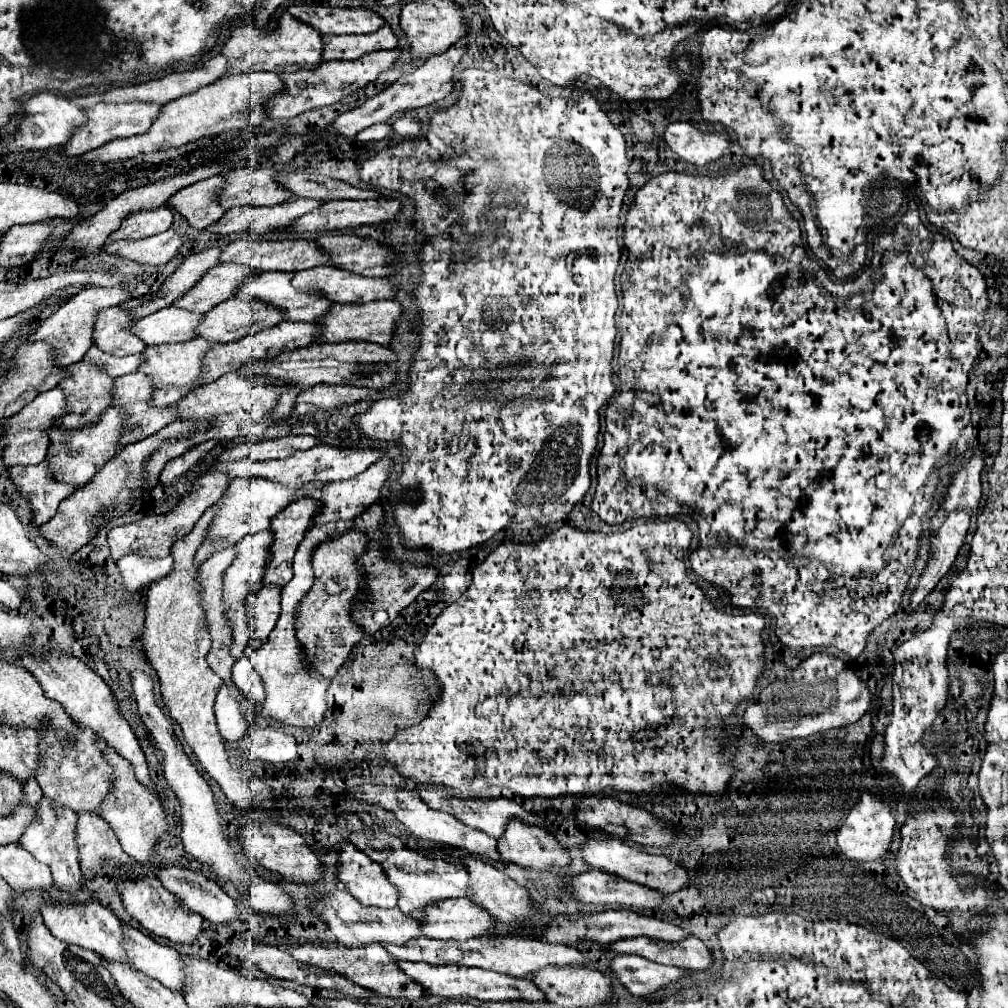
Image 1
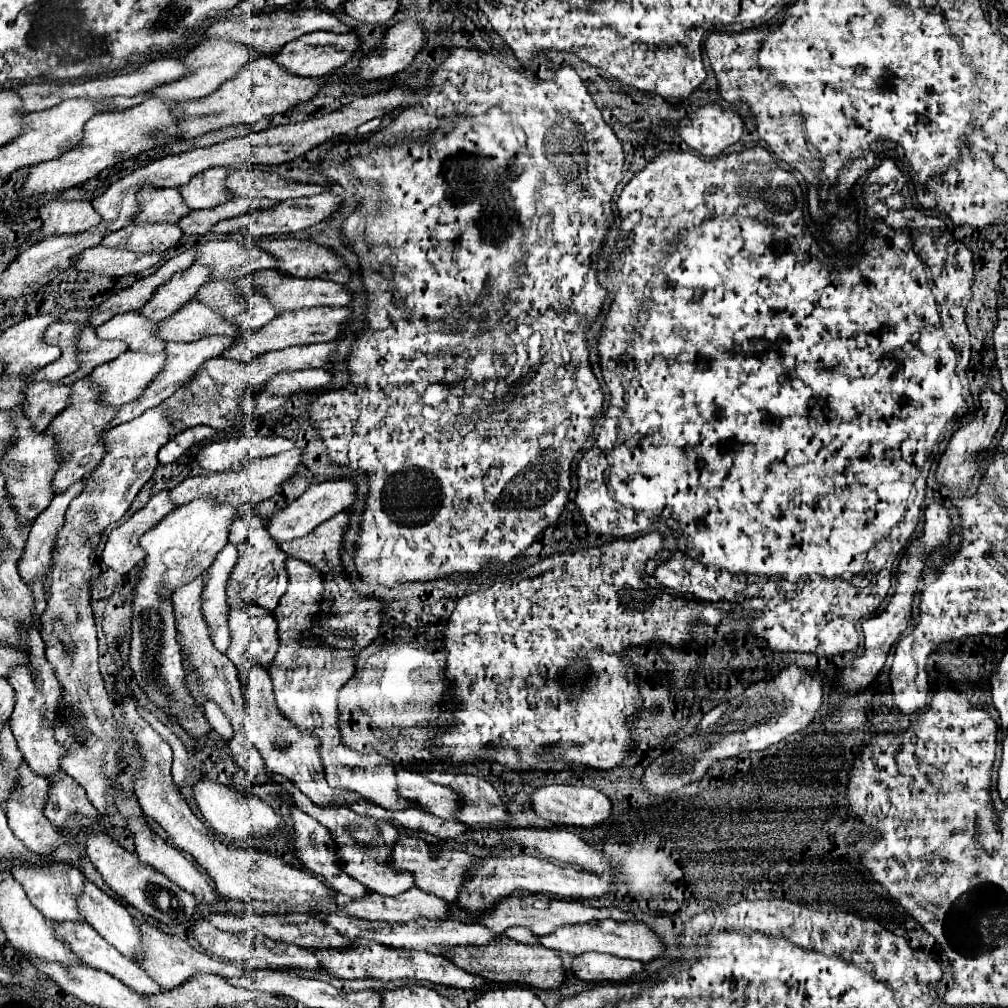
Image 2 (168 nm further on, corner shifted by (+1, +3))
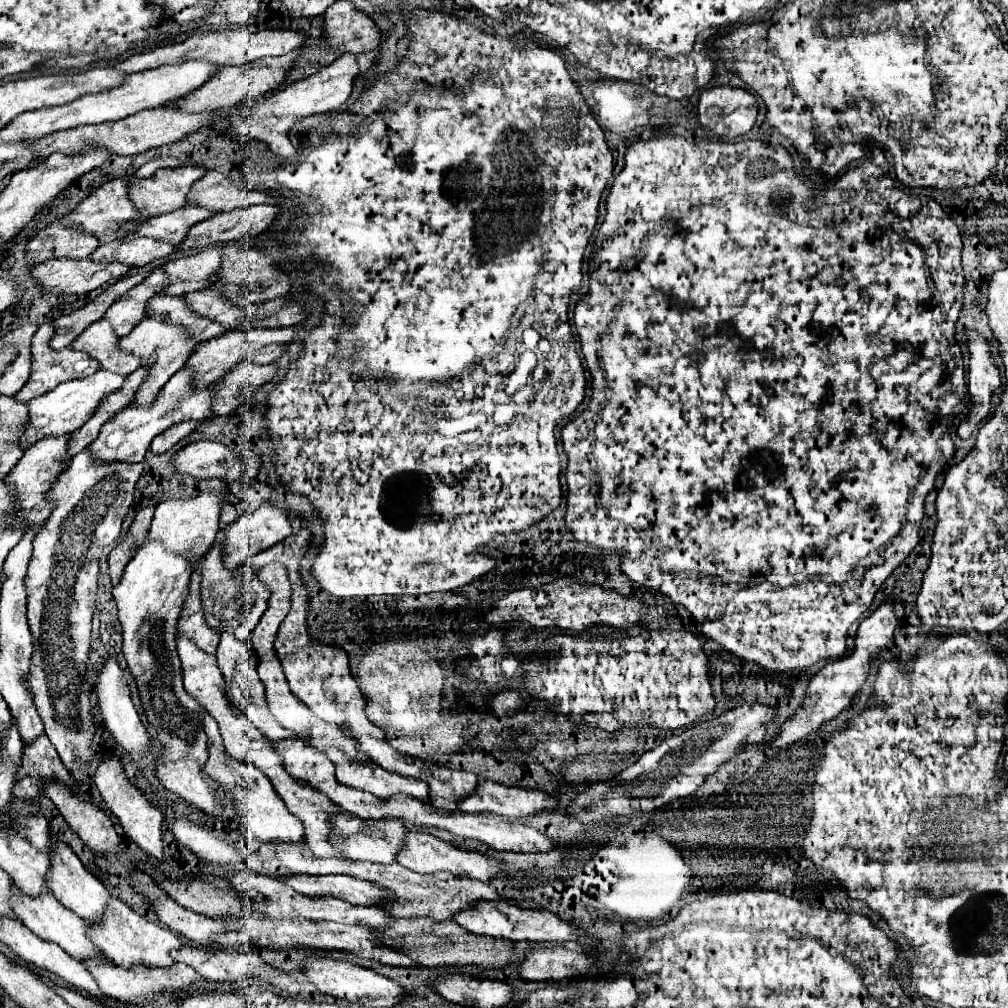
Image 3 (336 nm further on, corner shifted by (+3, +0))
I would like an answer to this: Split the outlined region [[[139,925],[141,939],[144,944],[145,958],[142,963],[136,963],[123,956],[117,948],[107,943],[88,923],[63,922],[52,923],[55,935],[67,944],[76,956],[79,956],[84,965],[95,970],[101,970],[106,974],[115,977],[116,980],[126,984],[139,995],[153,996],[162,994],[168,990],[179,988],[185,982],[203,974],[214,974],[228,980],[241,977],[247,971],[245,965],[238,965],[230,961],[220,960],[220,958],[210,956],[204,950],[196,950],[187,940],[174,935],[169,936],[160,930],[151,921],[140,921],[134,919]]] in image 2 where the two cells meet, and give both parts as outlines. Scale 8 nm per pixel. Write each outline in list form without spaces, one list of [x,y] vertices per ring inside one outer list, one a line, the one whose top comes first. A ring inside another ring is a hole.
[[[134,919],[134,922],[140,927],[145,951],[145,958],[142,963],[138,963],[138,966],[143,967],[148,976],[151,976],[151,979],[161,984],[165,989],[179,988],[198,975],[214,974],[214,976],[221,976],[221,978],[230,980],[243,976],[247,971],[245,965],[220,960],[220,958],[210,956],[204,950],[196,950],[187,940],[182,940],[181,937],[169,936],[169,934],[158,930],[151,921],[145,922]]]
[[[63,922],[52,923],[53,929],[55,929],[55,935],[63,940],[64,944],[67,944],[76,956],[79,956],[84,962],[84,965],[90,966],[95,970],[101,970],[106,974],[115,977],[116,980],[126,984],[134,992],[138,992],[139,995],[153,996],[154,994],[162,994],[168,992],[168,989],[163,988],[161,984],[151,979],[147,972],[143,970],[143,967],[138,966],[138,963],[129,960],[126,956],[123,956],[117,948],[107,943],[105,939],[98,934],[92,926],[88,923],[82,922]]]

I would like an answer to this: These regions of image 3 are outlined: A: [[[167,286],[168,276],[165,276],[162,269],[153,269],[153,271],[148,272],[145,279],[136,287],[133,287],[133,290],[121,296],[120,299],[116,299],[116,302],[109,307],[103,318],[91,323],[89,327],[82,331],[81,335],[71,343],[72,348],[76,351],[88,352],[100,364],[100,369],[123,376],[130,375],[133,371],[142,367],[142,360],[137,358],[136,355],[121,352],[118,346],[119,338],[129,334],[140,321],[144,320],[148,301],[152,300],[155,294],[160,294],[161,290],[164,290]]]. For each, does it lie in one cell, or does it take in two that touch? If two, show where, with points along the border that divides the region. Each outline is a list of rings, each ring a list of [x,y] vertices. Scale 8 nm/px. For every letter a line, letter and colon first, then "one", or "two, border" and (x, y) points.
A: two, border (102, 318), (110, 324), (112, 332), (120, 337)

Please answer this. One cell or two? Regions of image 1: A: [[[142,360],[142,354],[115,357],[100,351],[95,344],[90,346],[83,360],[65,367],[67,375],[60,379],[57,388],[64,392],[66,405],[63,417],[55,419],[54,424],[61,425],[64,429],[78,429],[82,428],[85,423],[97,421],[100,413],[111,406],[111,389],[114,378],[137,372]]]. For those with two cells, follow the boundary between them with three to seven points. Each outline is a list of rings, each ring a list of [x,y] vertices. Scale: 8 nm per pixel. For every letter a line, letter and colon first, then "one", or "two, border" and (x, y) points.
A: two, border (82, 360), (95, 363), (113, 378)

